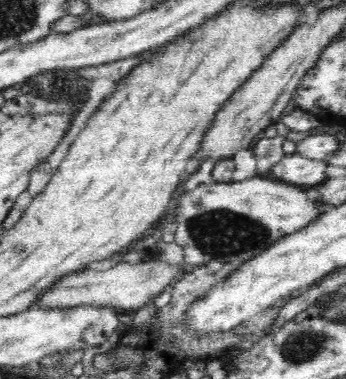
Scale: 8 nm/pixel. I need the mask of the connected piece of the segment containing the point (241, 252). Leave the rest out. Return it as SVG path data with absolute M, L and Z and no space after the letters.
M267 175L254 176L237 182L199 184L194 190L181 194L176 205L175 242L184 250L182 266L186 268L204 266L211 259L224 260L225 263L239 266L262 250L269 248L281 237L293 234L301 227L306 227L323 214L325 209L325 203L317 200L312 189L286 184Z

